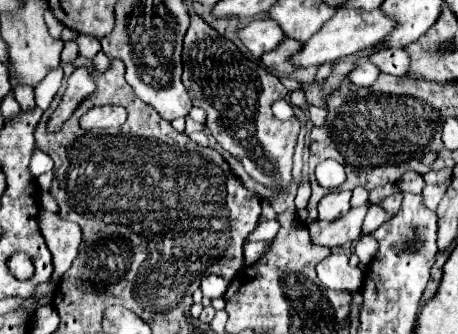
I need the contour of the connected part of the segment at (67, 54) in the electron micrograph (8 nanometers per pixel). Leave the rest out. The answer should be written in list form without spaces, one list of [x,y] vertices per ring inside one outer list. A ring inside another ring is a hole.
[[[66,42],[66,44],[64,44],[64,50],[62,50],[62,54],[60,54],[62,64],[70,64],[70,62],[74,62],[76,58],[78,58],[78,46],[76,46],[74,42]]]

